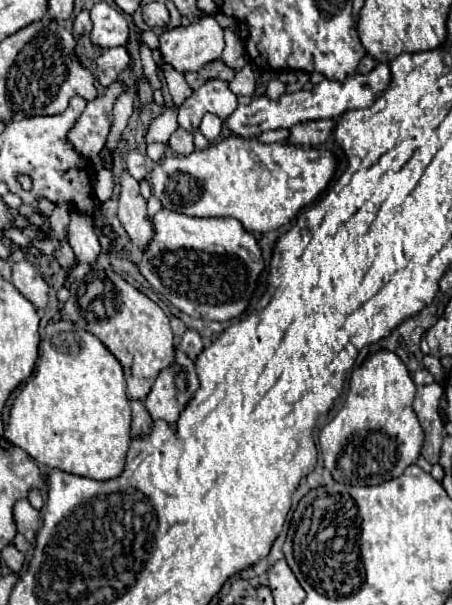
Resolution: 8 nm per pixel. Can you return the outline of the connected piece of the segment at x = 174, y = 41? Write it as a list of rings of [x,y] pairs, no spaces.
[[[205,16],[195,24],[189,24],[187,28],[179,26],[173,30],[167,30],[159,36],[159,56],[165,64],[171,64],[177,72],[187,74],[187,72],[197,72],[209,62],[221,60],[223,52],[223,28],[215,22],[215,18]]]

